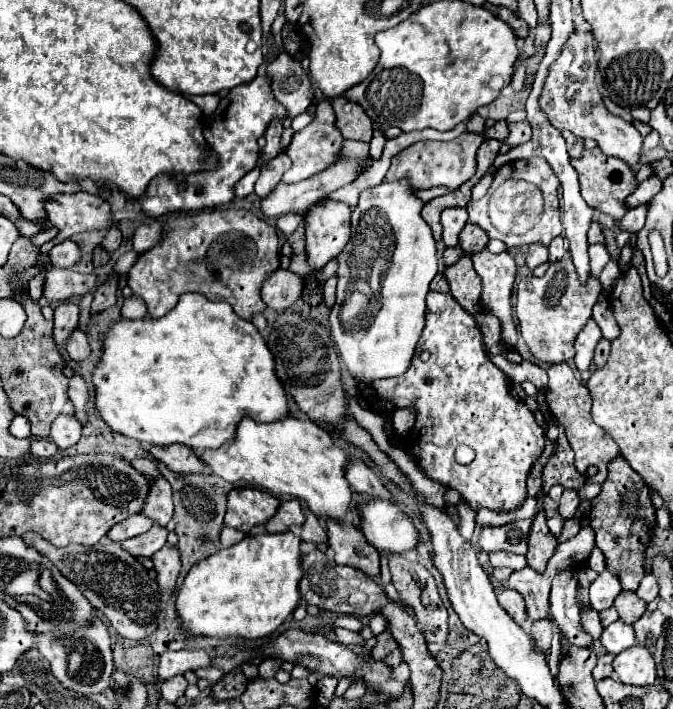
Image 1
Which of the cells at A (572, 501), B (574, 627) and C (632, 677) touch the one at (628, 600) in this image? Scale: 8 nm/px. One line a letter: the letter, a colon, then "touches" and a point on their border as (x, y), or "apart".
A: apart
B: apart
C: apart

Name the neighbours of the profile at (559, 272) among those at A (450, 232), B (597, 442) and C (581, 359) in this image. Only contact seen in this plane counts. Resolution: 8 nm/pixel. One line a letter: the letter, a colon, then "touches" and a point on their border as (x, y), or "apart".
A: apart
B: touches (556, 363)
C: touches (576, 338)

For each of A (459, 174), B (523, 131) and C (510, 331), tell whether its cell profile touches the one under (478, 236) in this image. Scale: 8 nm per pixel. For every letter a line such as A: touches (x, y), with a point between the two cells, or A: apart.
A: apart
B: apart
C: touches (478, 251)

